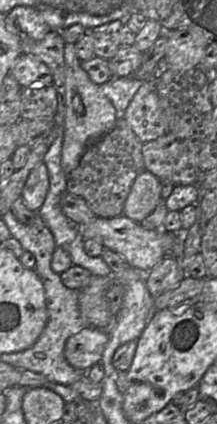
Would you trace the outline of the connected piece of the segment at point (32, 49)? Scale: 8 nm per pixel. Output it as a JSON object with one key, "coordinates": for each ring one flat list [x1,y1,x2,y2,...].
{"coordinates":[[51,30,40,41,21,40,22,54,38,57,52,72,53,85,58,89,65,82,64,45,59,31]]}

